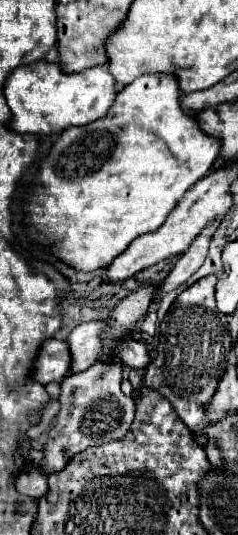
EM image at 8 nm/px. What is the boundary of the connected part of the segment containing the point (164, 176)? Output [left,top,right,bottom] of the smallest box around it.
[23,75,221,273]

